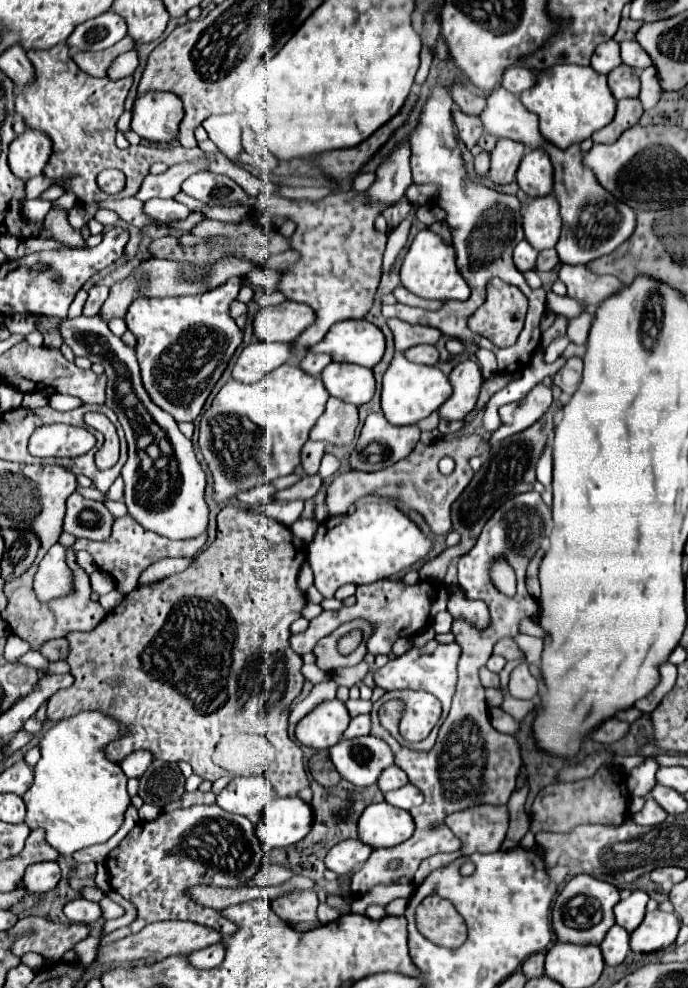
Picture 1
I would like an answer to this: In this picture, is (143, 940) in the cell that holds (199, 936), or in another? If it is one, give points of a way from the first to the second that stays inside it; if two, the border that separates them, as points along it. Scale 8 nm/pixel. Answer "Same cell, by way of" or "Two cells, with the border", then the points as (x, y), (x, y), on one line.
Same cell, by way of (174, 947)

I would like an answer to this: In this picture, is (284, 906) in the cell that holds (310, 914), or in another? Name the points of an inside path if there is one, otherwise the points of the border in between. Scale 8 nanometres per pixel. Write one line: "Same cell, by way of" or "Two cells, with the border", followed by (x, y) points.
Same cell, by way of (297, 918)

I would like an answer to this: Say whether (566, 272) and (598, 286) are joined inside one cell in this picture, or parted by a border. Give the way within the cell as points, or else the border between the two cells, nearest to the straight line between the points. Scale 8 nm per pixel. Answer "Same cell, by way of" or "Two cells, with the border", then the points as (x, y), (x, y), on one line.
Same cell, by way of (581, 282)

